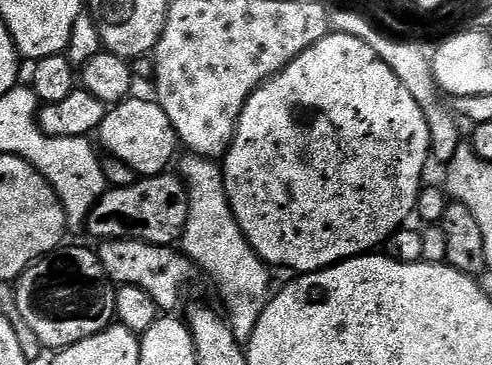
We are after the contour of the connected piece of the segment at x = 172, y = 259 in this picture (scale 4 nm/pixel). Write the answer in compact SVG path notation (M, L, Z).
M109 238L98 243L97 253L105 272L116 287L142 288L144 292L149 292L149 296L153 296L163 312L175 312L179 305L184 305L183 293L197 275L195 263L186 253L179 251L178 254L171 246L158 246L132 238Z

